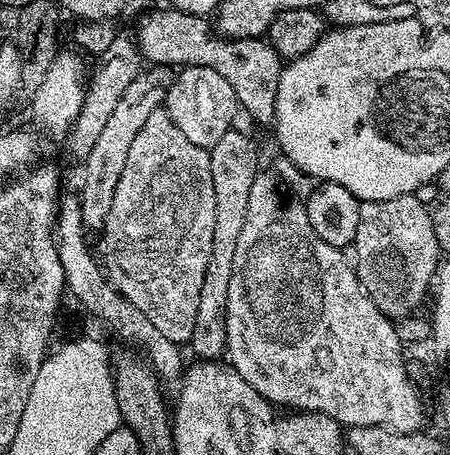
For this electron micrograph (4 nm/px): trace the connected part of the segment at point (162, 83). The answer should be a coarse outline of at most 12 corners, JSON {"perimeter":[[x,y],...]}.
{"perimeter":[[173,71],[129,81],[82,160],[83,226],[102,232],[133,137],[166,104]]}

